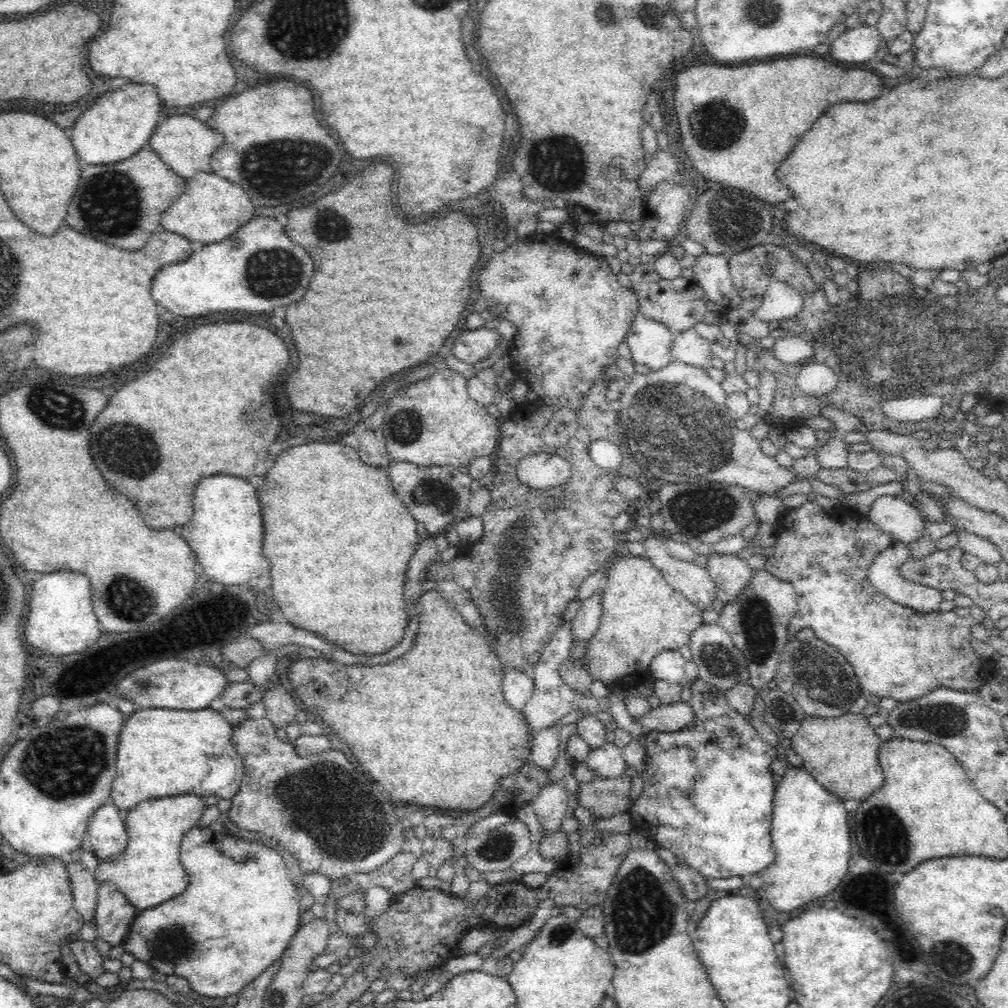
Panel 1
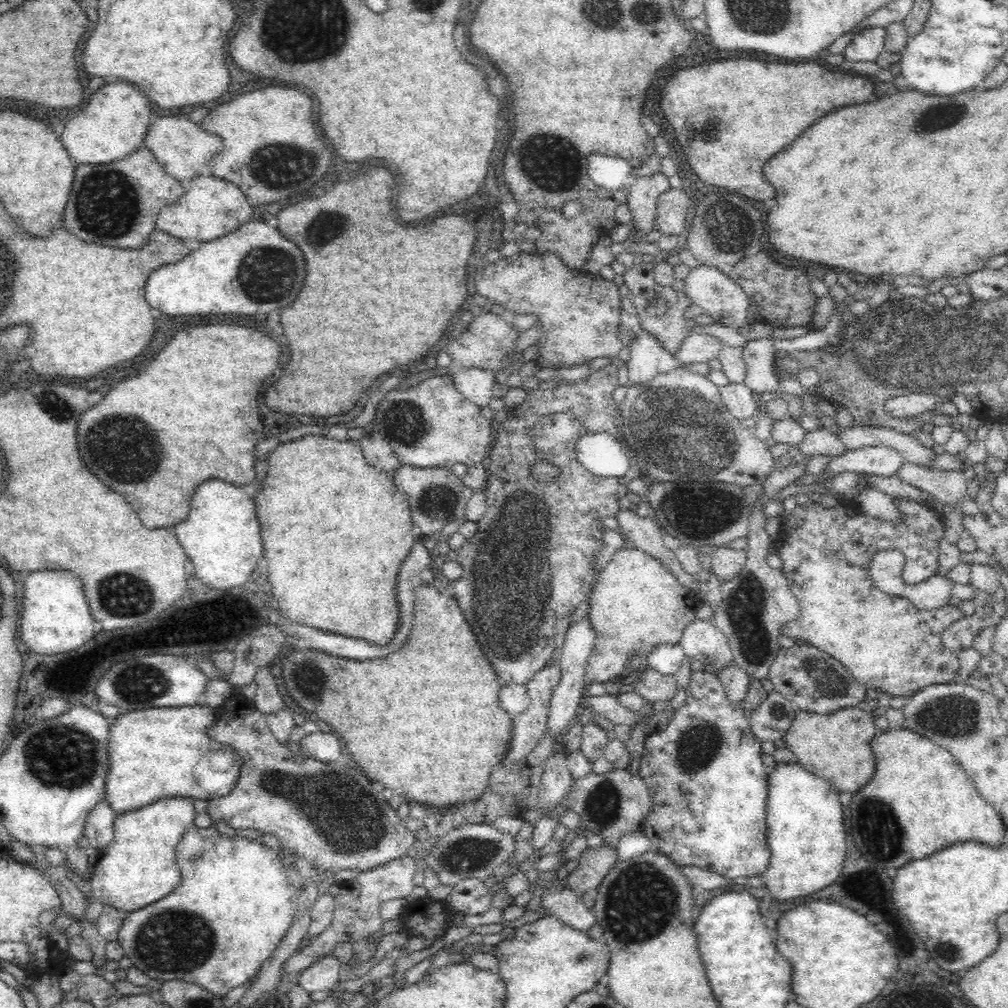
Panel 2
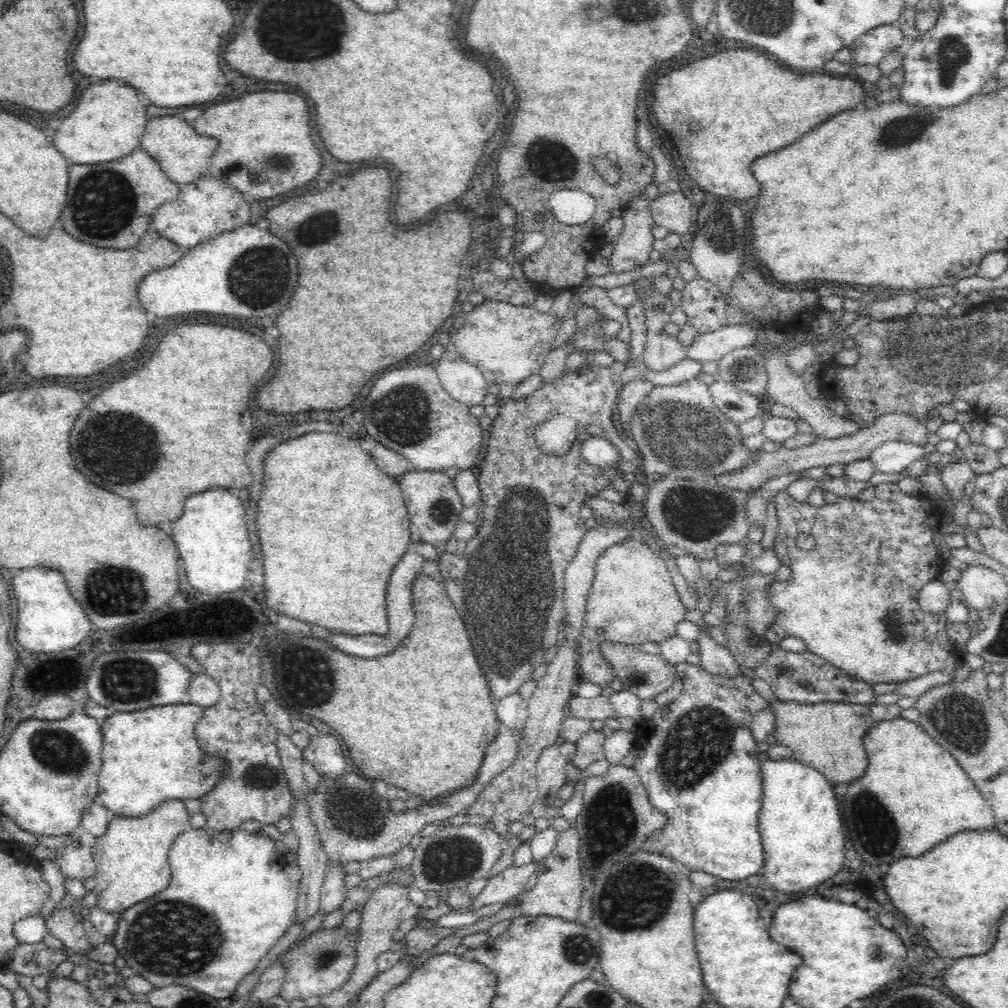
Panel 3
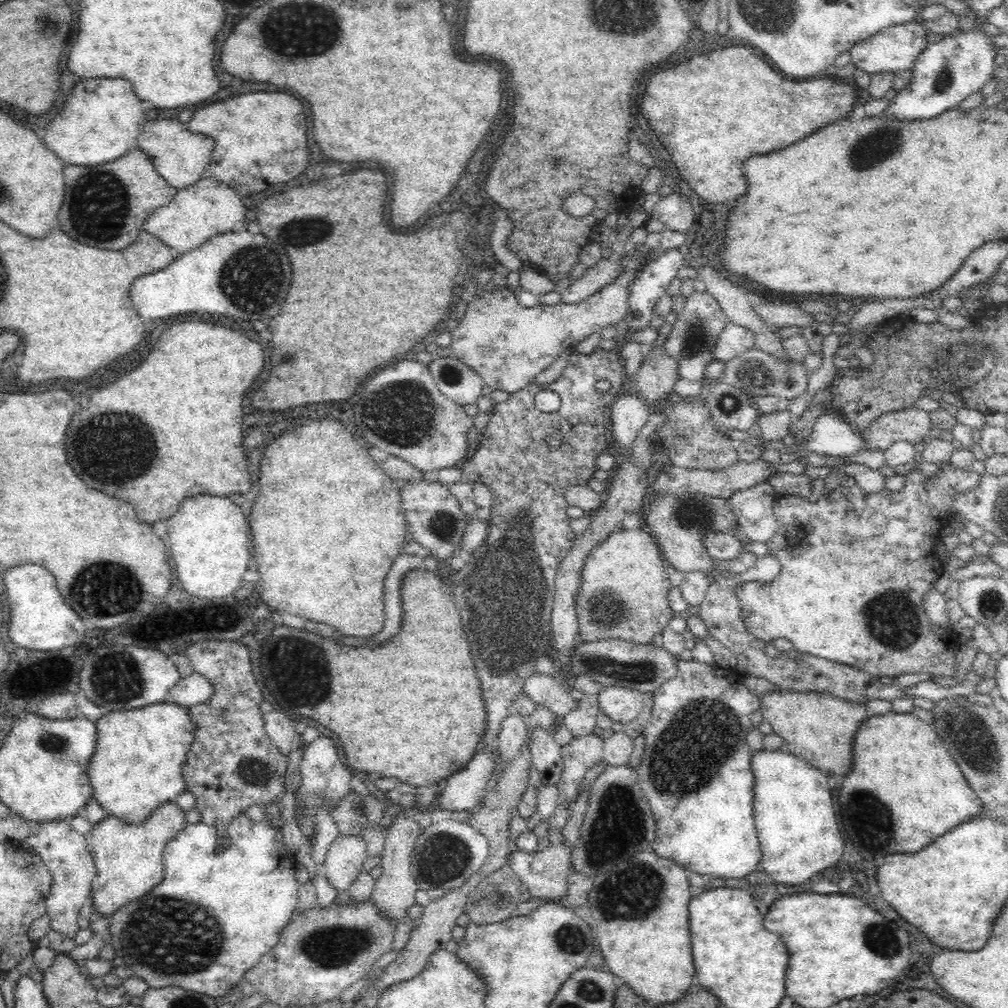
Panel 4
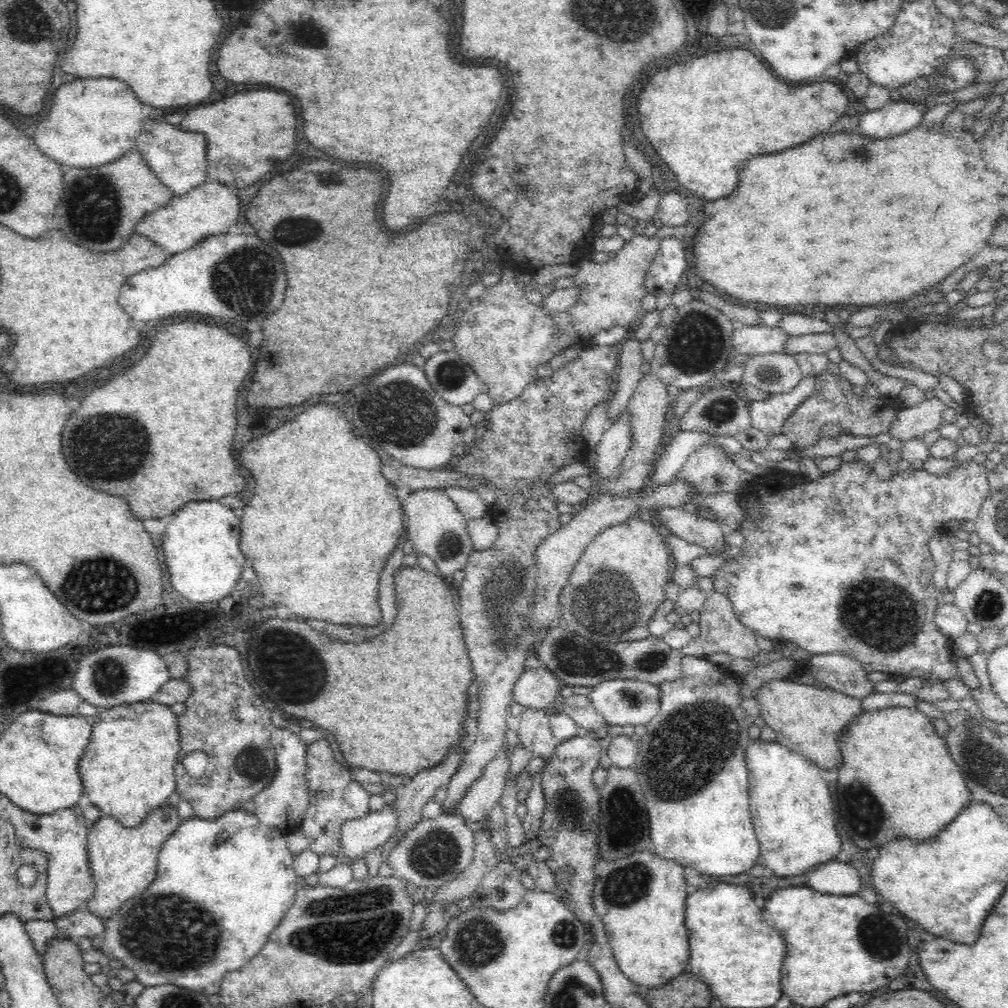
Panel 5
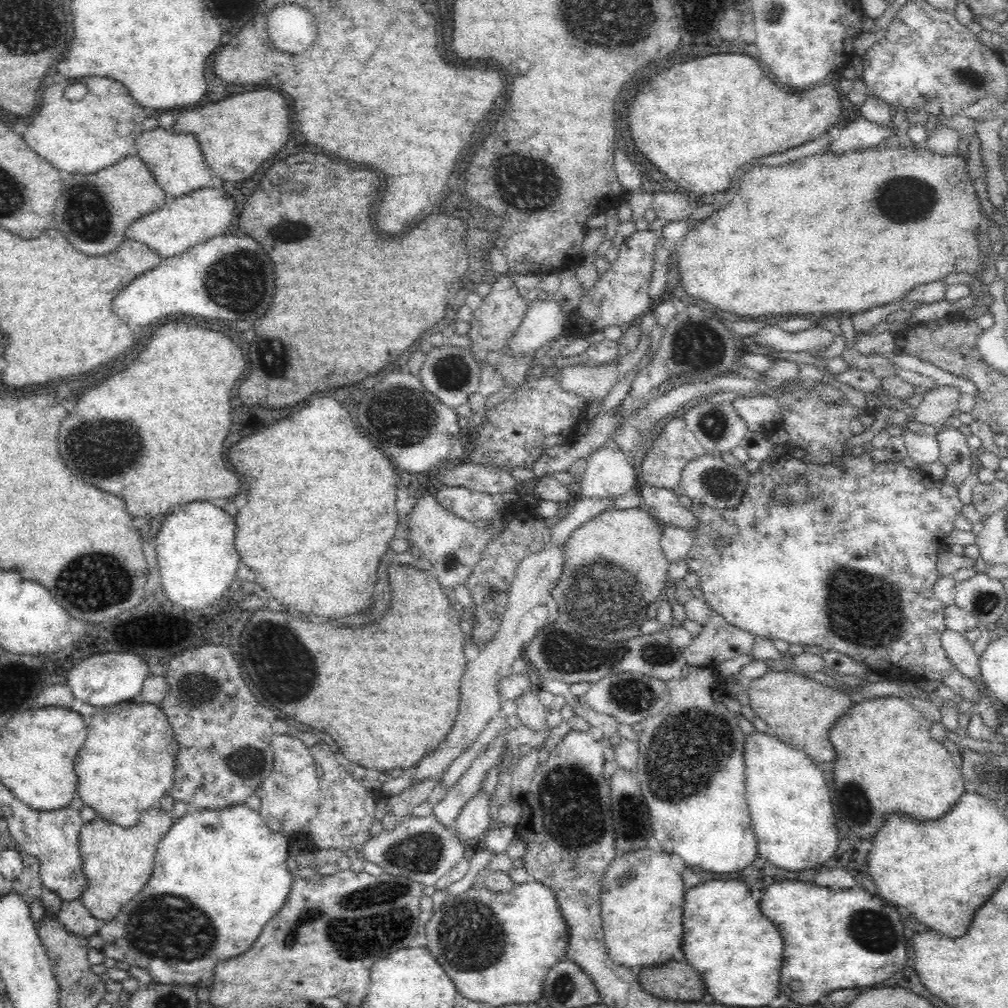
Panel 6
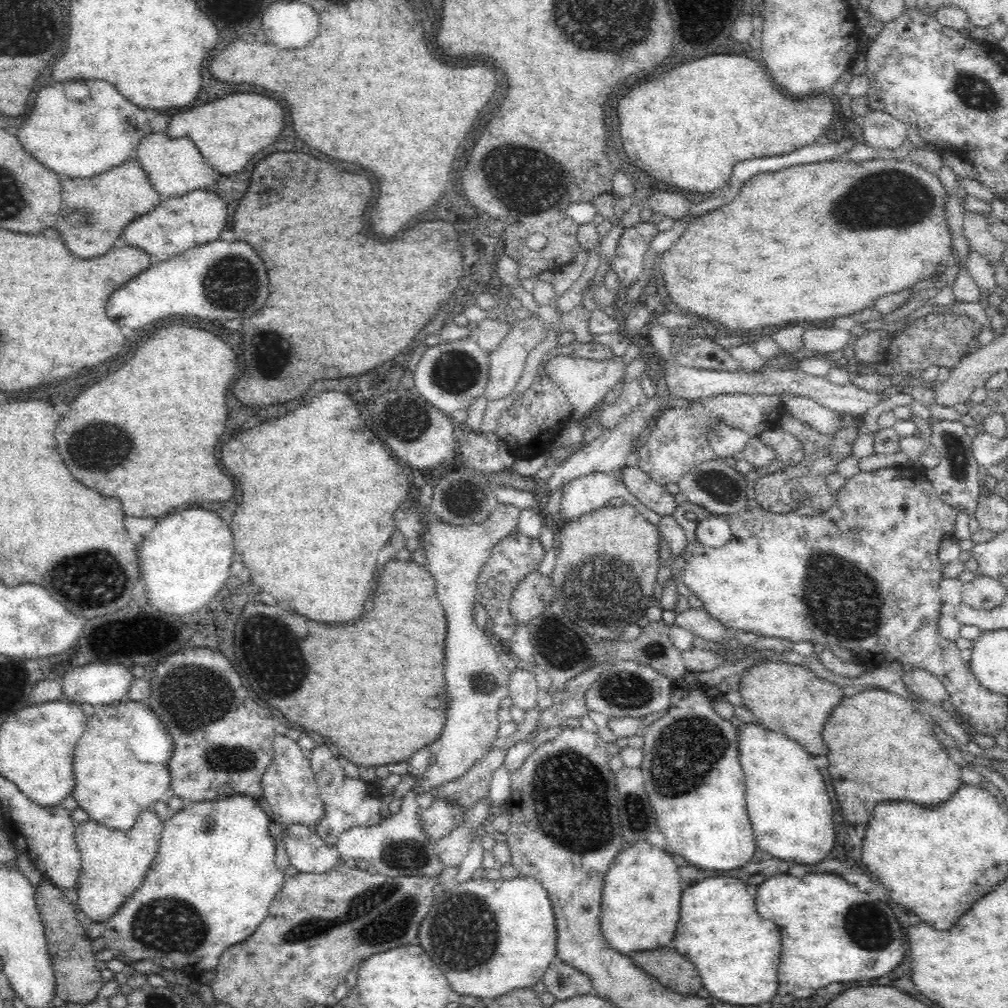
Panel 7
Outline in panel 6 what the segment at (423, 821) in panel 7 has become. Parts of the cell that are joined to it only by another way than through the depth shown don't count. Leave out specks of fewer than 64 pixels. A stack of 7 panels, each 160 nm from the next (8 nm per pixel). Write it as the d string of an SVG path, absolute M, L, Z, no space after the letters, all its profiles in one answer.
M504 734L491 740L485 751L474 759L467 771L449 787L448 792L437 803L433 804L433 815L440 824L453 829L453 824L460 814L462 807L482 788L482 780L486 770L490 770L502 754L504 748Z

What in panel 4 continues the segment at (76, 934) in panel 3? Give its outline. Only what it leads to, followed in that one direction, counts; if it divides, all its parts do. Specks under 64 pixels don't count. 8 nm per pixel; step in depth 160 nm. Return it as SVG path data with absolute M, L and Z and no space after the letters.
M70 819L34 821L34 830L20 838L25 850L38 852L48 867L51 876L51 890L45 901L46 913L50 916L52 930L72 938L79 931L78 917L82 906L92 894L96 876L94 857L90 854L87 837L75 831Z

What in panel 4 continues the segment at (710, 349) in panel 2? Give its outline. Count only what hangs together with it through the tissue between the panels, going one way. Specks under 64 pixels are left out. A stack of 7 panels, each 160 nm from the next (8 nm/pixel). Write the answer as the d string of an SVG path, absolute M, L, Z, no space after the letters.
M729 322L717 338L717 343L713 348L713 357L727 361L744 351L756 348L755 334L751 330Z

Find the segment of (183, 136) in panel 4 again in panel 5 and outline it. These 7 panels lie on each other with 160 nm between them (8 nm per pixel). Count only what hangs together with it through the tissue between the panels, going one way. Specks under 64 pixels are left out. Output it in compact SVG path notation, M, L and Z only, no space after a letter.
M147 122L143 124L135 142L136 150L144 156L151 171L172 194L186 194L207 181L206 140L202 133L182 132L166 122Z

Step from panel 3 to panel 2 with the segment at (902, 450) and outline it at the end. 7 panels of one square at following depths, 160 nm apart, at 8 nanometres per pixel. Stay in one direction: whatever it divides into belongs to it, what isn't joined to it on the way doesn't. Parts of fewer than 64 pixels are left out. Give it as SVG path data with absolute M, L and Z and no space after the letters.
M884 446L864 447L858 450L846 450L842 456L831 458L824 466L822 474L832 478L842 472L854 472L889 477L897 475L904 459L898 451Z

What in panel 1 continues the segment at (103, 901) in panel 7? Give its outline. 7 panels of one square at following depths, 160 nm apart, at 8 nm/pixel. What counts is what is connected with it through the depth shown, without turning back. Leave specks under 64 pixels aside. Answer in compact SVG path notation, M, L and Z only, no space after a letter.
M181 794L145 800L123 813L126 846L110 860L98 859L96 868L92 870L98 887L112 884L129 904L141 911L166 903L176 894L185 892L189 874L181 863L180 844L182 836L198 826L205 807L198 795Z

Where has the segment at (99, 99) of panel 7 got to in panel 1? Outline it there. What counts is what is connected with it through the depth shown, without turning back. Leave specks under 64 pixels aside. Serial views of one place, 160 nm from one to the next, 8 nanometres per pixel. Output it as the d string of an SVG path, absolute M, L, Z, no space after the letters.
M126 84L120 90L106 92L72 126L70 138L78 160L86 164L110 164L130 158L142 146L146 146L150 134L158 124L158 110L160 100L156 88L150 84Z

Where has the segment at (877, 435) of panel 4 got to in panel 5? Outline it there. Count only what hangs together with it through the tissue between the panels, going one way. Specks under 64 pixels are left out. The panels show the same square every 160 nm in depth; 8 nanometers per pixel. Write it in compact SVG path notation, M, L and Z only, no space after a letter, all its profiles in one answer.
M936 396L922 399L919 404L900 408L889 432L892 437L903 442L922 437L925 433L939 430L943 426L946 410L948 407Z

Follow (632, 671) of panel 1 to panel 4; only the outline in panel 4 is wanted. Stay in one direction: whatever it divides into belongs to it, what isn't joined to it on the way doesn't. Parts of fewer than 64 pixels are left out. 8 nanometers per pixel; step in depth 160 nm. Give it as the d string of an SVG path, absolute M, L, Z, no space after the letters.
M642 524L612 532L604 542L598 542L598 546L585 559L584 566L580 570L580 586L576 590L574 610L578 619L580 640L594 642L622 639L638 644L648 644L660 630L667 627L668 620L676 613L668 605L668 592L671 585L667 570L662 565L664 558L657 545L651 533Z

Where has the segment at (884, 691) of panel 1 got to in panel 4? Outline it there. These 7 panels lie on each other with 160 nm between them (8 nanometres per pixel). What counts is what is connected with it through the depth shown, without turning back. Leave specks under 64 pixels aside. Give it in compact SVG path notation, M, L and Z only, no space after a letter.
M950 461L938 465L939 472L930 479L922 473L916 466L912 470L906 472L905 483L901 490L891 492L890 490L880 490L872 495L866 495L853 477L845 477L843 482L833 491L828 492L826 496L820 497L817 502L808 501L807 498L796 496L782 496L775 494L771 508L777 520L777 529L774 536L766 542L769 554L774 556L782 568L780 574L767 583L758 583L752 580L736 581L734 591L739 598L741 604L740 614L744 621L745 627L751 632L753 639L766 640L770 643L776 638L787 638L793 642L794 648L798 649L802 654L809 654L825 658L826 660L837 660L842 664L848 664L854 668L858 668L875 677L891 676L896 677L899 674L918 674L919 672L933 674L933 676L952 676L956 670L956 652L958 650L951 648L946 643L947 630L940 630L934 626L927 617L923 598L924 595L933 587L933 582L939 577L944 576L947 566L945 561L937 556L934 540L940 530L946 526L955 512L953 507L954 499L962 496L970 490L978 487L982 482L982 476L976 472L962 470L954 466Z

